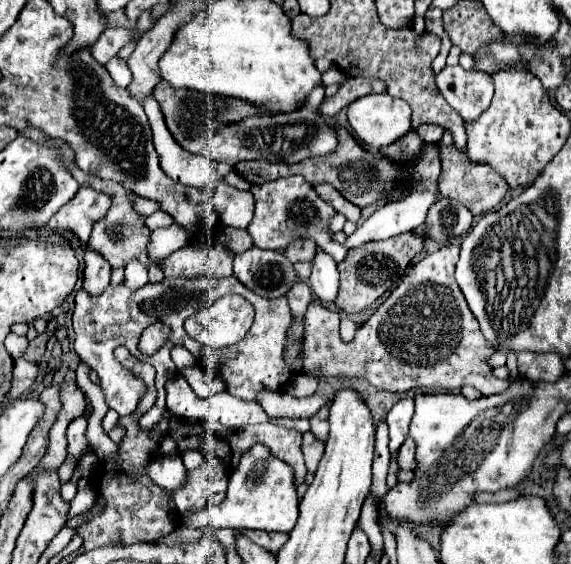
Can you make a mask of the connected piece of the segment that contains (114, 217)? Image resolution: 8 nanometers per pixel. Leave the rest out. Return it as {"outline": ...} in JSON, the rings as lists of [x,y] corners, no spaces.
{"outline":[[[103,180],[103,190],[109,192],[113,196],[113,206],[109,208],[107,216],[103,220],[99,220],[89,236],[87,242],[87,250],[99,252],[109,264],[111,270],[115,268],[125,268],[129,260],[139,260],[143,266],[151,268],[151,258],[147,256],[147,244],[149,244],[149,236],[151,230],[145,226],[145,216],[135,212],[135,192],[127,192],[127,188],[123,188],[119,182],[111,182],[111,180]]]}

